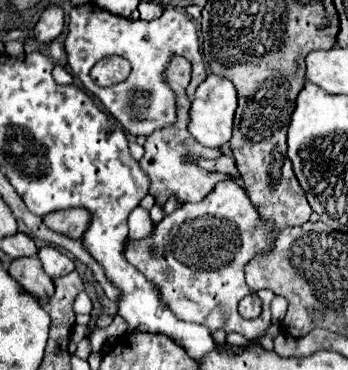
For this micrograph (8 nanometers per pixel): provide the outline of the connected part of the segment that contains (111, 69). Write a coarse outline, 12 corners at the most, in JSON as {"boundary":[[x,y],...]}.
{"boundary":[[106,57],[92,67],[90,76],[107,87],[124,81],[128,60]]}

